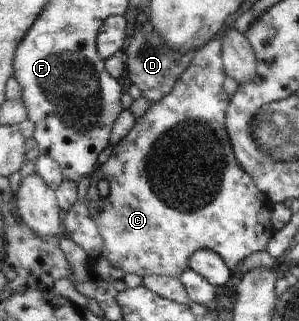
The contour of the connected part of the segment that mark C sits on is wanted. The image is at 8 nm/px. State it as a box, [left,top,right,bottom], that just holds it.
[88,38,277,278]

